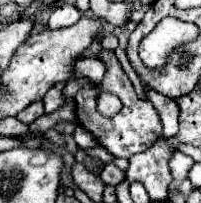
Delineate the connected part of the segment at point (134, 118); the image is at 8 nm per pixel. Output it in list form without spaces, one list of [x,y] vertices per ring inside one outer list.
[[[100,51],[98,55],[100,61],[104,61],[106,65],[106,75],[100,83],[100,89],[102,91],[108,91],[108,93],[114,93],[120,97],[122,101],[122,109],[118,115],[114,115],[112,119],[108,117],[102,117],[96,109],[96,97],[98,97],[98,91],[96,89],[82,89],[78,95],[76,95],[76,119],[78,123],[90,131],[94,135],[94,139],[106,147],[114,157],[124,157],[124,159],[130,159],[132,155],[136,153],[142,153],[146,151],[156,139],[162,137],[162,123],[160,123],[160,115],[158,111],[154,109],[154,105],[146,99],[140,99],[136,95],[136,89],[132,85],[132,81],[128,79],[128,75],[124,73],[118,57],[112,53],[112,51]]]

